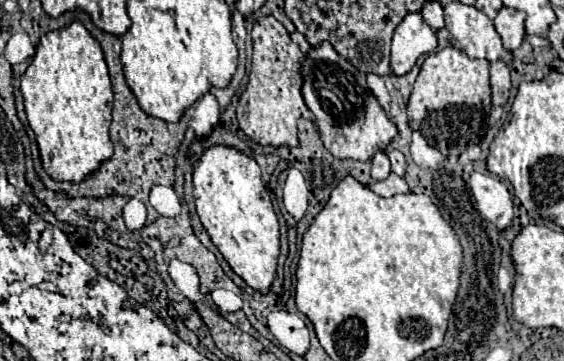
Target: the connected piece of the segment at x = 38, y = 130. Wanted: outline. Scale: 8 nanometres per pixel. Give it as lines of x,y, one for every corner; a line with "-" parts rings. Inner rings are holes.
73,22
71,26
47,32
37,46
37,54
33,56
27,72
21,78
21,92
25,100
25,112
31,130
35,132
35,140
41,152
41,162
45,172
59,182
79,182
83,176
89,176
103,164
103,160
111,158
113,142
109,138
111,124
111,108
113,108
113,90
107,74
107,64
103,58
103,50
97,40
85,30
83,24

